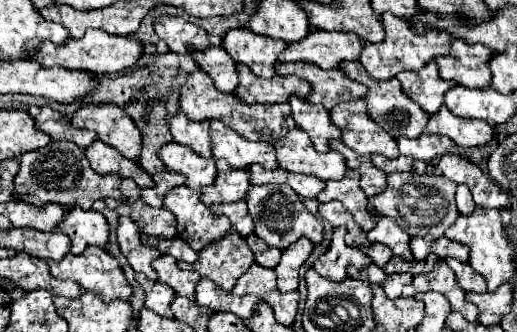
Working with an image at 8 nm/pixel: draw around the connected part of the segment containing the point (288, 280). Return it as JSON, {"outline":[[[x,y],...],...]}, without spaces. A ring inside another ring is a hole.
{"outline":[[[300,239],[300,241],[292,243],[292,247],[282,251],[280,265],[274,269],[278,275],[278,289],[282,293],[298,289],[300,267],[304,265],[304,261],[310,257],[312,251],[314,251],[314,243],[308,239]]]}

